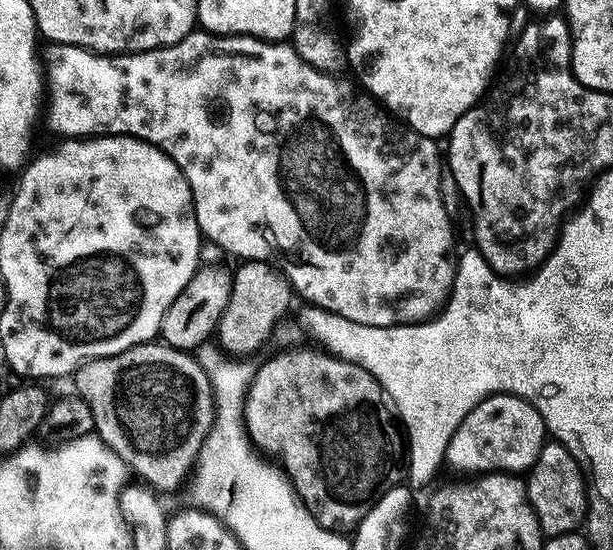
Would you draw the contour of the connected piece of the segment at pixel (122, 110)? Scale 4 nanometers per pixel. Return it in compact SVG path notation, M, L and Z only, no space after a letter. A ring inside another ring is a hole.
M200 28L183 36L179 44L159 46L138 54L94 54L81 46L55 42L46 45L43 50L43 82L47 92L49 88L49 126L55 133L61 134L57 136L68 140L126 134L158 146L163 153L171 156L171 160L175 160L189 182L202 235L228 255L238 254L241 260L267 262L277 260L281 254L280 269L294 291L305 297L308 305L328 310L330 314L347 316L347 320L355 320L355 324L412 326L415 322L434 317L448 302L453 291L455 250L453 254L453 226L449 223L449 210L445 207L446 195L441 189L443 154L437 151L438 143L398 120L376 98L360 89L353 90L352 81L344 82L341 76L317 70L304 62L292 45L264 42L246 34L211 34Z

